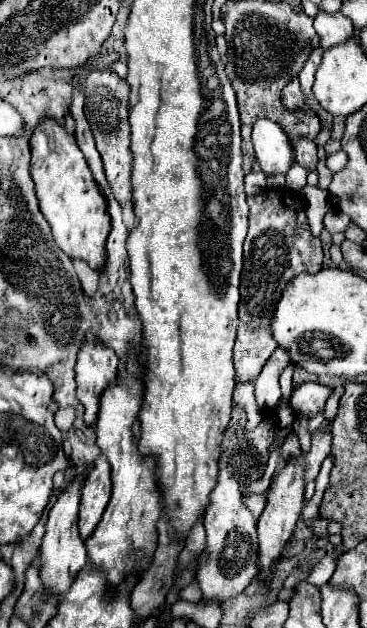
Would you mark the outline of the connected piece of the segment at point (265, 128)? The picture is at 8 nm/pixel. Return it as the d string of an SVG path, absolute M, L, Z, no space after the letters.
M258 120L254 124L252 132L252 142L254 142L254 152L260 162L260 168L264 174L286 174L290 166L294 164L292 160L292 148L288 144L288 138L284 130L272 122L272 120Z

